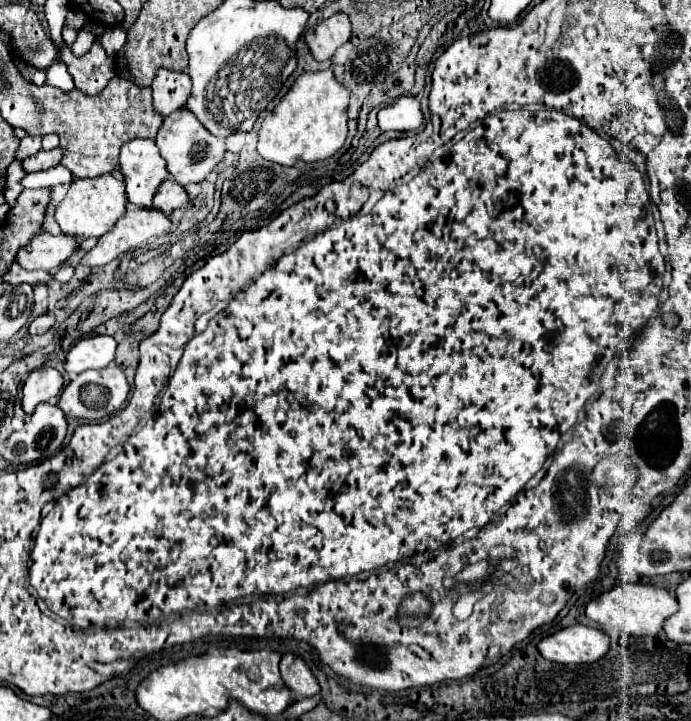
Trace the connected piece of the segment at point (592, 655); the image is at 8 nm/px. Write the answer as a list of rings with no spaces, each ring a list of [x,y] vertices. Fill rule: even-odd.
[[[572,625],[544,637],[538,651],[554,663],[594,663],[608,653],[610,639],[596,627]]]

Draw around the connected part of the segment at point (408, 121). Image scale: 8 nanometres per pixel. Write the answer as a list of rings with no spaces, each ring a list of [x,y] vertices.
[[[398,97],[378,111],[378,127],[386,131],[414,131],[422,125],[418,97]]]

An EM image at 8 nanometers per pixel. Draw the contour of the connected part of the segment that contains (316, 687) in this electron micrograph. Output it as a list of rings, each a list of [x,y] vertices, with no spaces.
[[[286,653],[280,661],[280,671],[284,683],[300,697],[312,697],[320,691],[320,683],[306,665],[302,657],[296,657],[294,653]]]

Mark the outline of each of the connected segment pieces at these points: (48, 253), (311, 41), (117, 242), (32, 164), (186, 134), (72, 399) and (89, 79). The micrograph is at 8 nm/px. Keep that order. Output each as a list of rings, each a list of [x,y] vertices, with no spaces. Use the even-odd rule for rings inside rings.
[[[38,233],[32,237],[32,241],[18,249],[16,261],[24,269],[40,269],[40,271],[52,271],[58,269],[74,251],[78,249],[78,243],[74,237],[68,235],[48,235]]]
[[[344,13],[322,19],[304,33],[304,41],[316,61],[326,61],[350,39],[350,21]]]
[[[134,203],[126,205],[126,215],[116,223],[116,227],[102,235],[92,251],[82,257],[88,267],[106,265],[122,253],[138,249],[150,237],[158,237],[170,231],[170,219],[158,209],[142,209]]]
[[[56,147],[56,149],[52,149],[52,151],[38,151],[36,155],[24,159],[22,165],[24,165],[24,169],[26,169],[28,173],[32,173],[32,171],[44,171],[44,169],[56,167],[56,165],[60,163],[62,155],[64,155],[64,149],[62,149],[62,147]]]
[[[178,109],[170,113],[168,117],[164,117],[164,123],[160,125],[158,135],[156,135],[156,145],[162,157],[166,159],[168,173],[182,187],[188,183],[204,181],[204,177],[224,159],[224,153],[226,153],[224,139],[210,135],[188,109]]]
[[[110,363],[108,367],[100,369],[100,371],[84,371],[78,377],[74,377],[62,391],[58,407],[70,415],[70,417],[78,417],[78,419],[90,419],[90,421],[98,421],[104,417],[114,415],[116,411],[120,411],[126,403],[130,385],[126,381],[126,375],[122,373],[122,369],[116,363]]]
[[[98,41],[82,57],[72,55],[70,49],[66,47],[64,59],[70,75],[74,77],[74,87],[86,95],[98,95],[106,87],[106,83],[114,77],[114,59],[110,59],[104,53]]]

